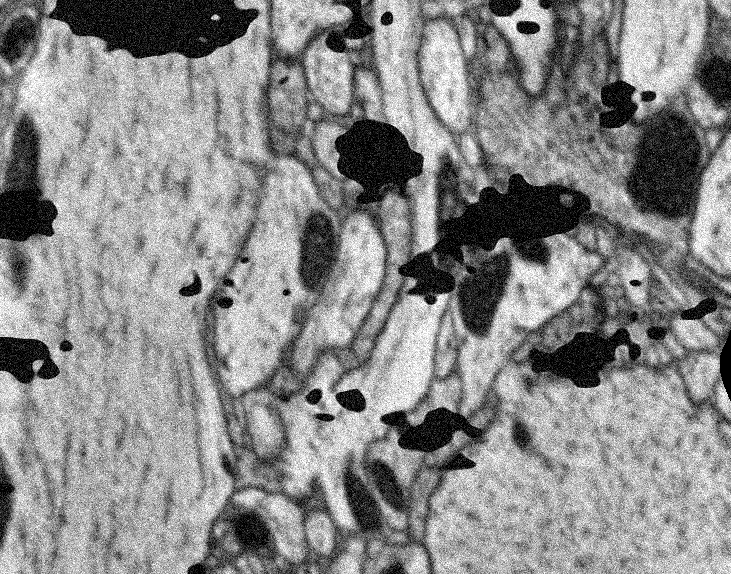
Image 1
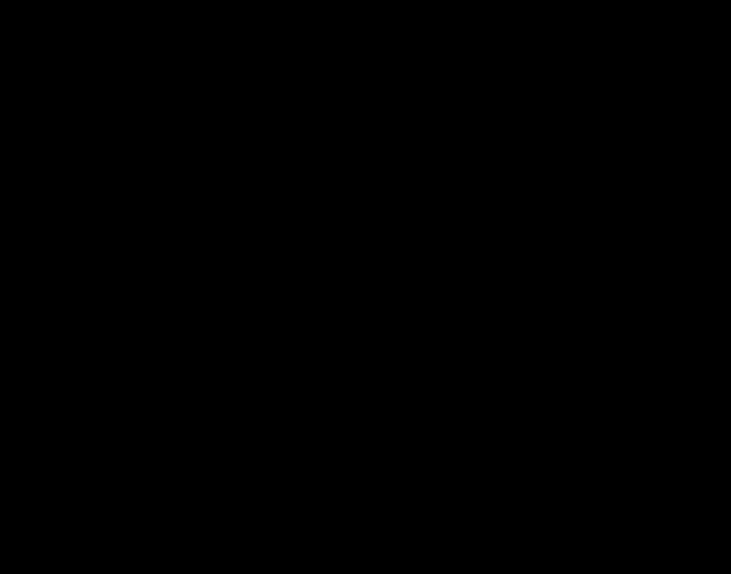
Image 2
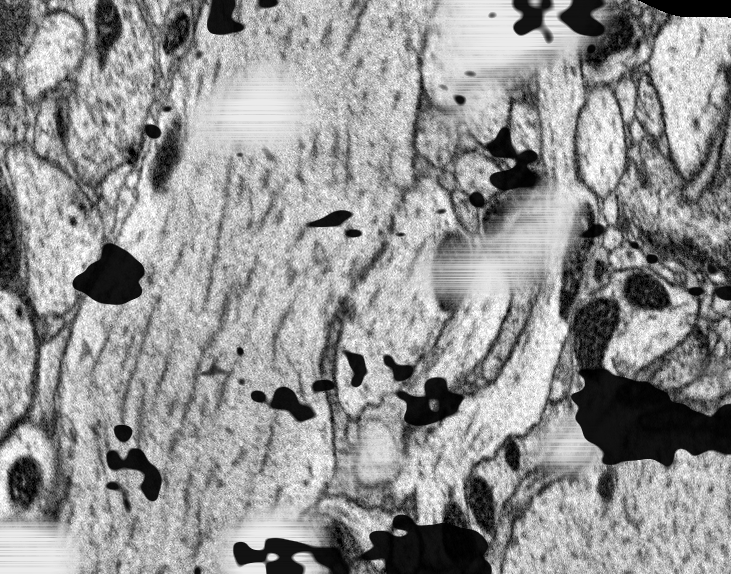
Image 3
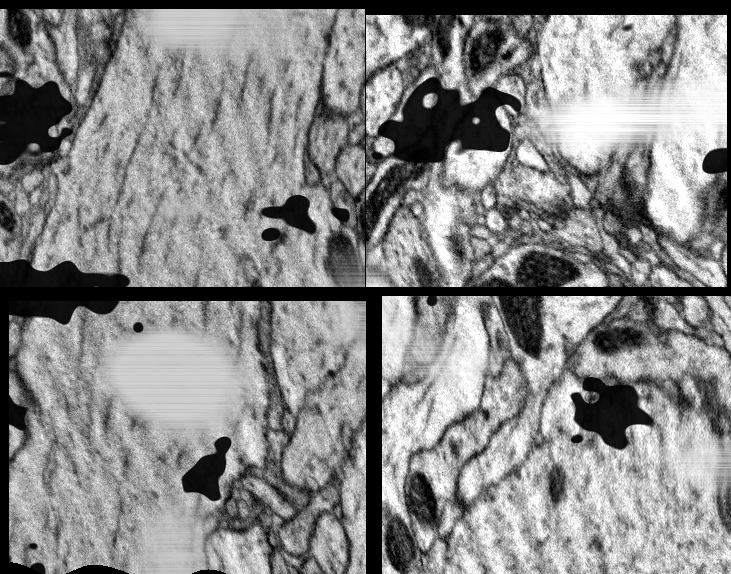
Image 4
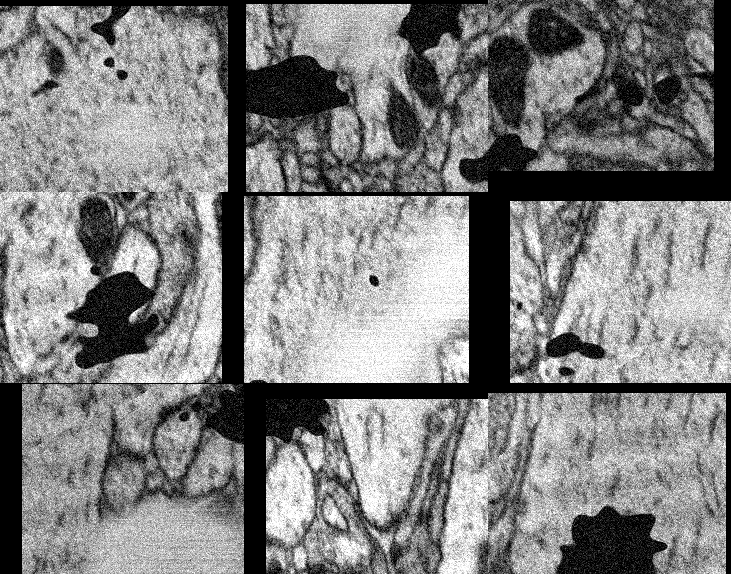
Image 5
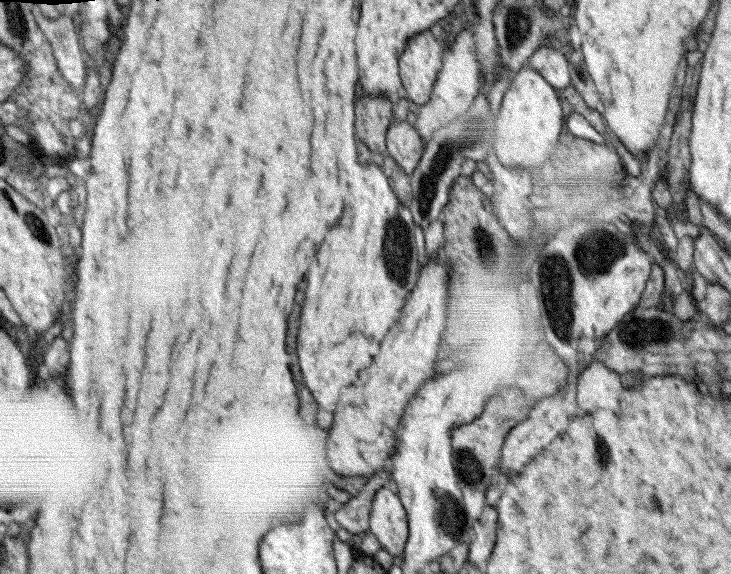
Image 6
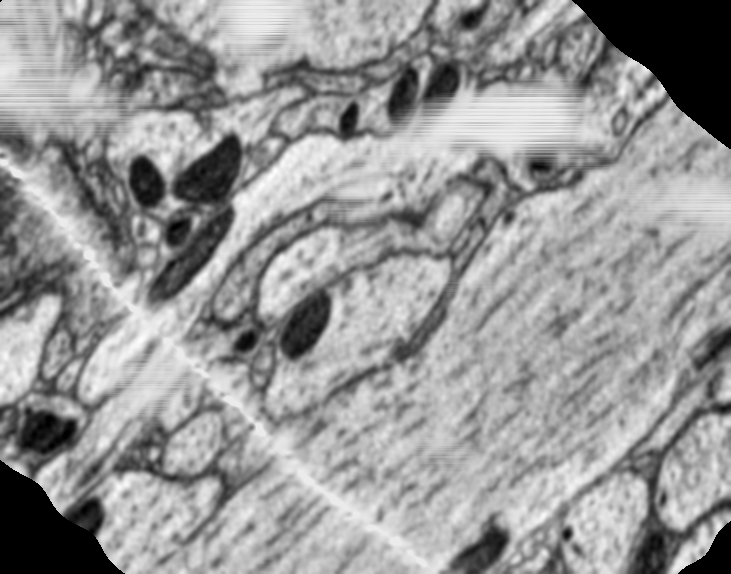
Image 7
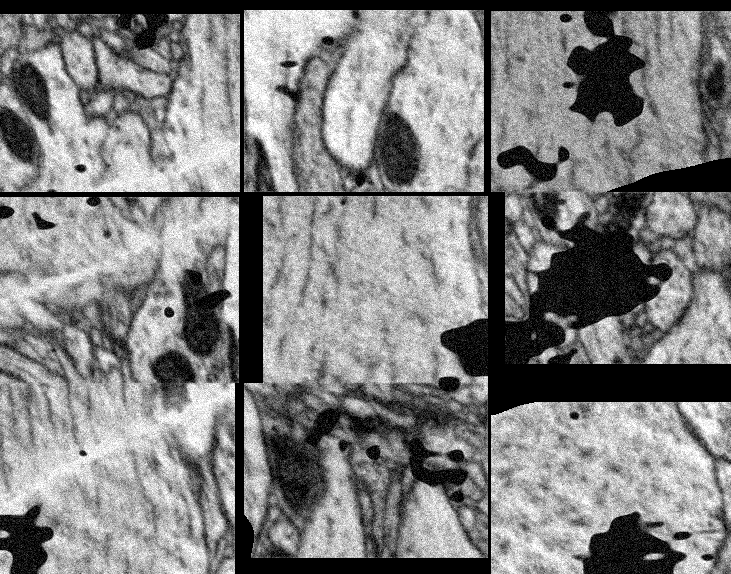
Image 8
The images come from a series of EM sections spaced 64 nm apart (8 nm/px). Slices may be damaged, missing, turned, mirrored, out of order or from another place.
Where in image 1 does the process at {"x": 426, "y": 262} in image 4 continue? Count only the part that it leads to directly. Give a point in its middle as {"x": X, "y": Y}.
{"x": 395, "y": 216}

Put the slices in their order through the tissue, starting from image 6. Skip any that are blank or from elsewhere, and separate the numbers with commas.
6, 4, 5, 8, 3, 7, 1

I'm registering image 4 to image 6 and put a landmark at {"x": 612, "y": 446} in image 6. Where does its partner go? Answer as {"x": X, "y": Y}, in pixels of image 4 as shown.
{"x": 570, "y": 487}

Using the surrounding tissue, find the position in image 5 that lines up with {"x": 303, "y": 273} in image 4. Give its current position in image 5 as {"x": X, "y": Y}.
{"x": 54, "y": 246}

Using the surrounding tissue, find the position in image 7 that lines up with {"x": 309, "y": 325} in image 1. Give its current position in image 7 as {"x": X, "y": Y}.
{"x": 344, "y": 273}

